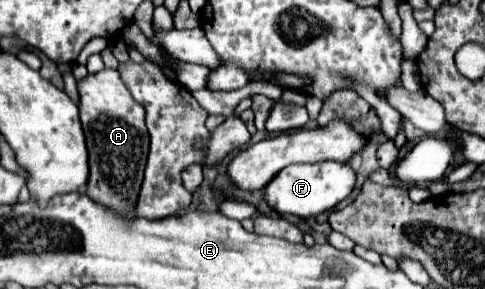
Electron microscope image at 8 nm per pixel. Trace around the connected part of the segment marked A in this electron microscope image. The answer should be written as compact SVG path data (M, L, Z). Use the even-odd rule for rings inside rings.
M101 70L85 76L79 84L79 114L89 152L87 194L113 210L133 218L133 204L141 188L143 170L149 152L149 134L145 126L145 108L137 104L123 84L117 70Z

